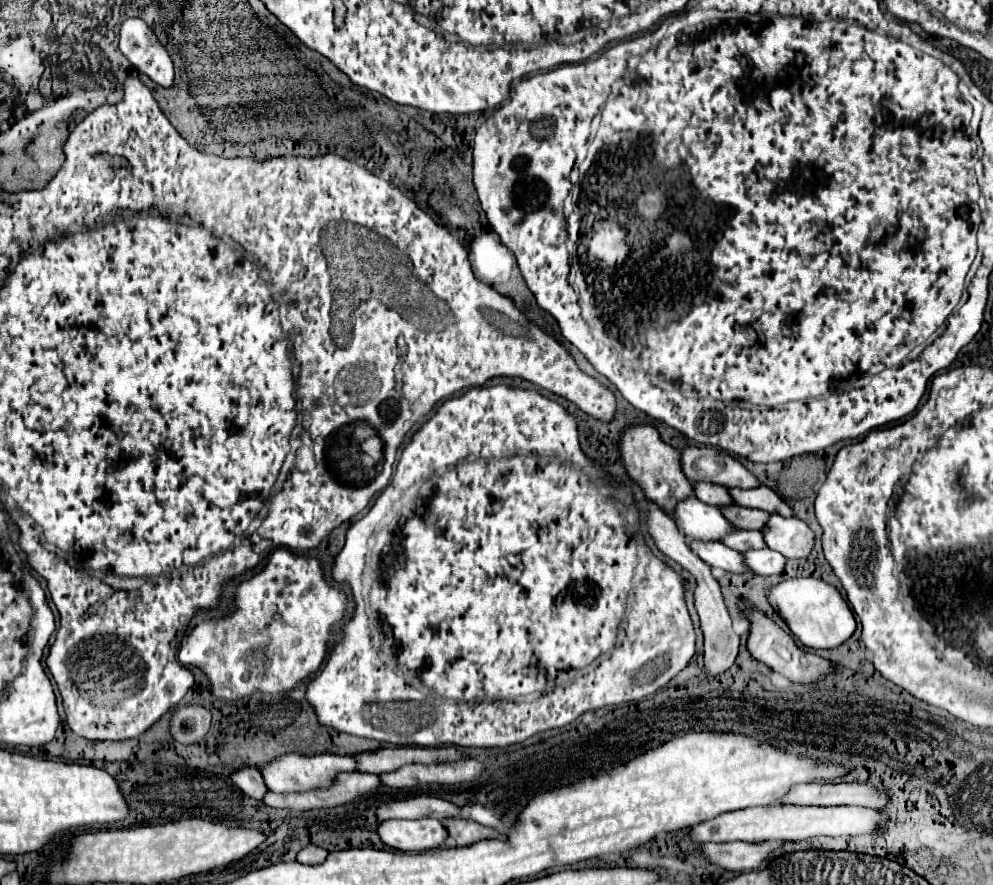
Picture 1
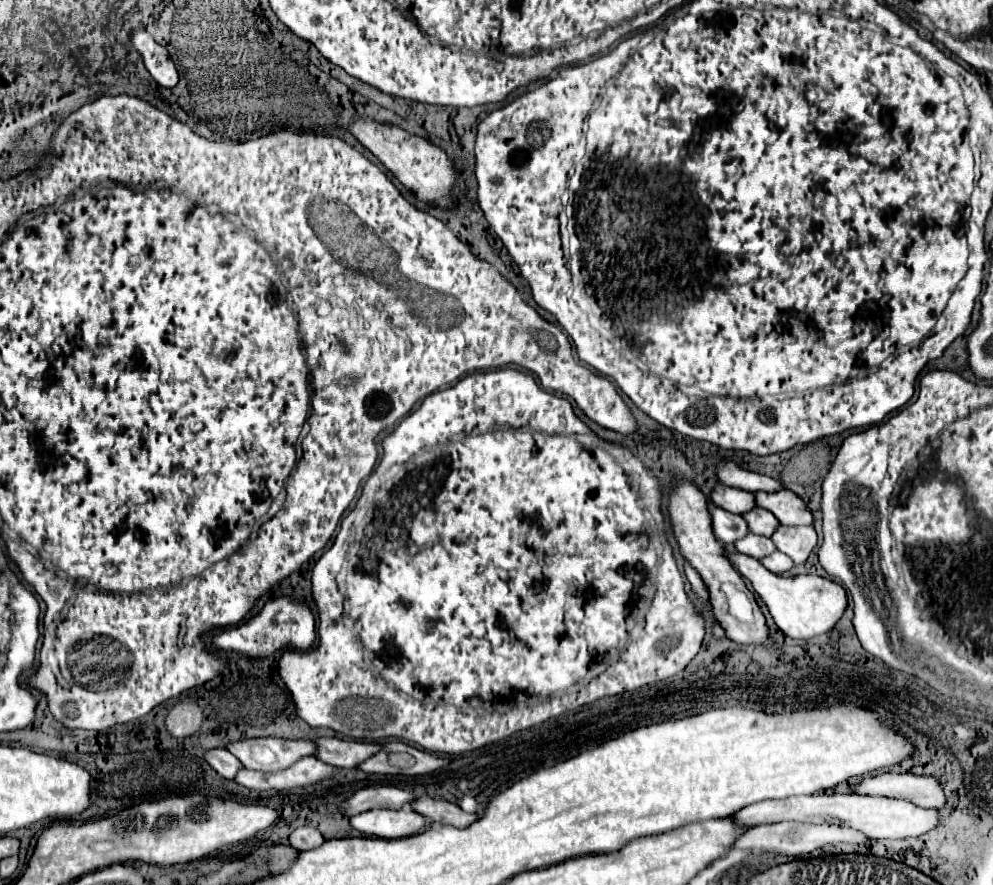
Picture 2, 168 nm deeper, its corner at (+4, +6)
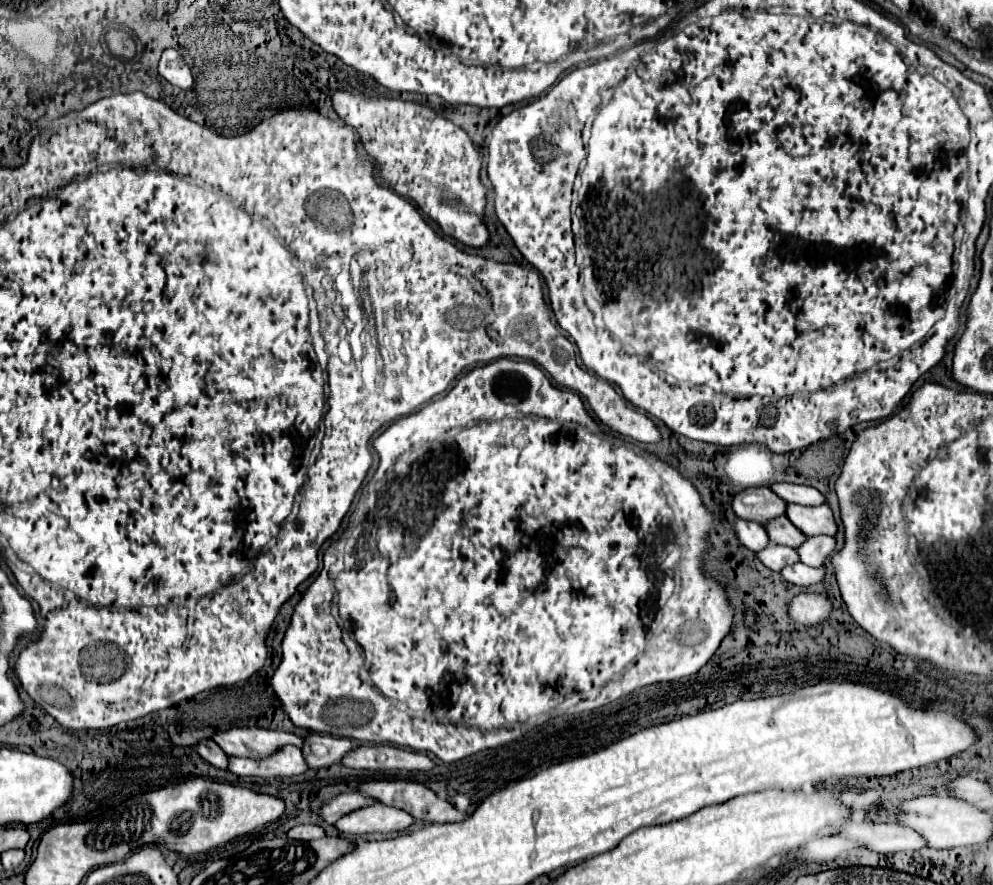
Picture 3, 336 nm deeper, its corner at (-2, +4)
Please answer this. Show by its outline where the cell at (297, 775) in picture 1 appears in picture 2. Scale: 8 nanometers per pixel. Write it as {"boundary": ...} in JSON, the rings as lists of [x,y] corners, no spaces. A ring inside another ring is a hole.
{"boundary":[[[258,737],[238,739],[226,745],[226,749],[246,767],[256,771],[286,769],[304,755],[312,755],[316,745],[312,741],[294,741],[282,737]]]}

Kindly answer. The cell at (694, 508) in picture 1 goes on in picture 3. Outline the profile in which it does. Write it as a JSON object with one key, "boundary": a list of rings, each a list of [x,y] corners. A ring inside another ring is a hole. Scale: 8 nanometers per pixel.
{"boundary":[[[736,519],[734,531],[736,531],[738,541],[744,547],[748,547],[750,551],[760,551],[768,545],[768,535],[766,535],[764,527],[758,525],[758,523],[752,523],[752,521],[746,521],[746,519]]]}

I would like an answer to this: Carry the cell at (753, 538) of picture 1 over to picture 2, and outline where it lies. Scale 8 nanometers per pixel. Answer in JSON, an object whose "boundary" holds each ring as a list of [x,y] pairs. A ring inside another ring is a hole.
{"boundary":[[[748,533],[742,541],[736,541],[734,547],[736,547],[740,553],[744,553],[744,555],[748,555],[748,557],[754,557],[754,559],[758,559],[758,561],[776,551],[776,545],[774,545],[772,539],[768,539],[768,537],[758,537],[758,535],[754,535],[754,533]]]}

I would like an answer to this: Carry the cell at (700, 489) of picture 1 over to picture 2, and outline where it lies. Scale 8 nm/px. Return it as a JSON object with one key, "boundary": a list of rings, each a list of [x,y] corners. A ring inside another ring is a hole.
{"boundary":[[[718,483],[714,487],[712,501],[716,507],[722,507],[722,509],[726,509],[730,513],[738,513],[738,515],[744,515],[756,507],[754,493],[748,493],[748,491],[736,489],[736,487],[728,487],[722,483]]]}

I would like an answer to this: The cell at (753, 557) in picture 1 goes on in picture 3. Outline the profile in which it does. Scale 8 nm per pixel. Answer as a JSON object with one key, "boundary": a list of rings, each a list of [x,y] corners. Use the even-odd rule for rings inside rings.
{"boundary":[[[794,563],[794,565],[788,565],[784,567],[782,571],[782,577],[794,585],[802,585],[802,587],[808,587],[808,585],[814,585],[818,581],[822,581],[824,577],[824,569],[814,569],[814,567],[808,567],[804,563]]]}

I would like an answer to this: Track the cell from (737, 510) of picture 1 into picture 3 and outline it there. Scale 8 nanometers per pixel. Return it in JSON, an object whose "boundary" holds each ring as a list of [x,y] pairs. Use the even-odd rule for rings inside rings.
{"boundary":[[[780,515],[780,519],[770,519],[764,529],[768,531],[768,537],[772,543],[778,545],[788,545],[788,547],[798,547],[806,535],[802,531],[798,531],[788,519],[786,515]]]}

